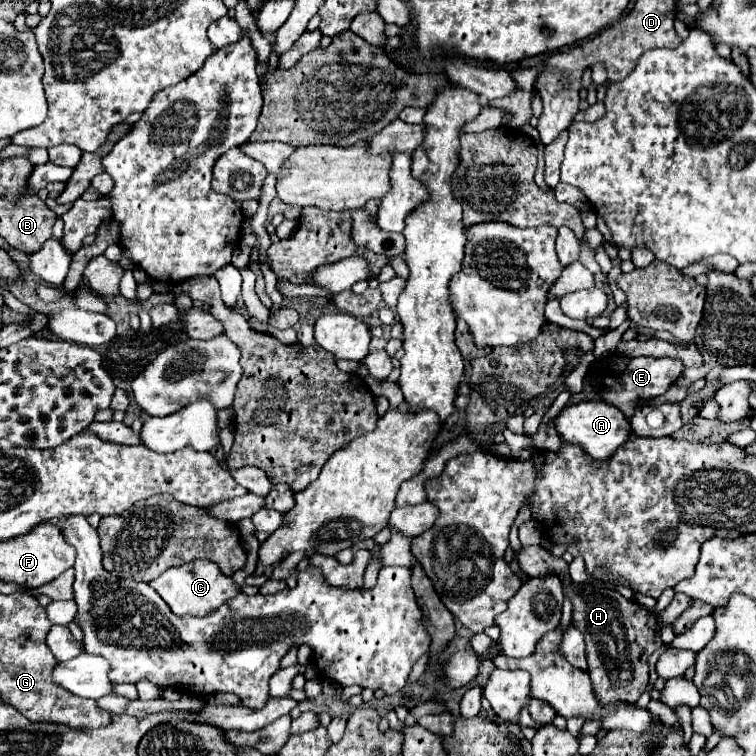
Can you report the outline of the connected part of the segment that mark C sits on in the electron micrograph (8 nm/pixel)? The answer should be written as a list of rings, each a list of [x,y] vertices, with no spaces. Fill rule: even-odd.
[[[196,559],[194,563],[186,563],[182,567],[170,567],[170,571],[164,571],[158,579],[154,579],[150,587],[166,601],[166,605],[176,615],[206,615],[208,611],[218,609],[240,593],[238,585],[230,577],[224,577],[218,567],[214,567],[214,563],[206,559]]]

